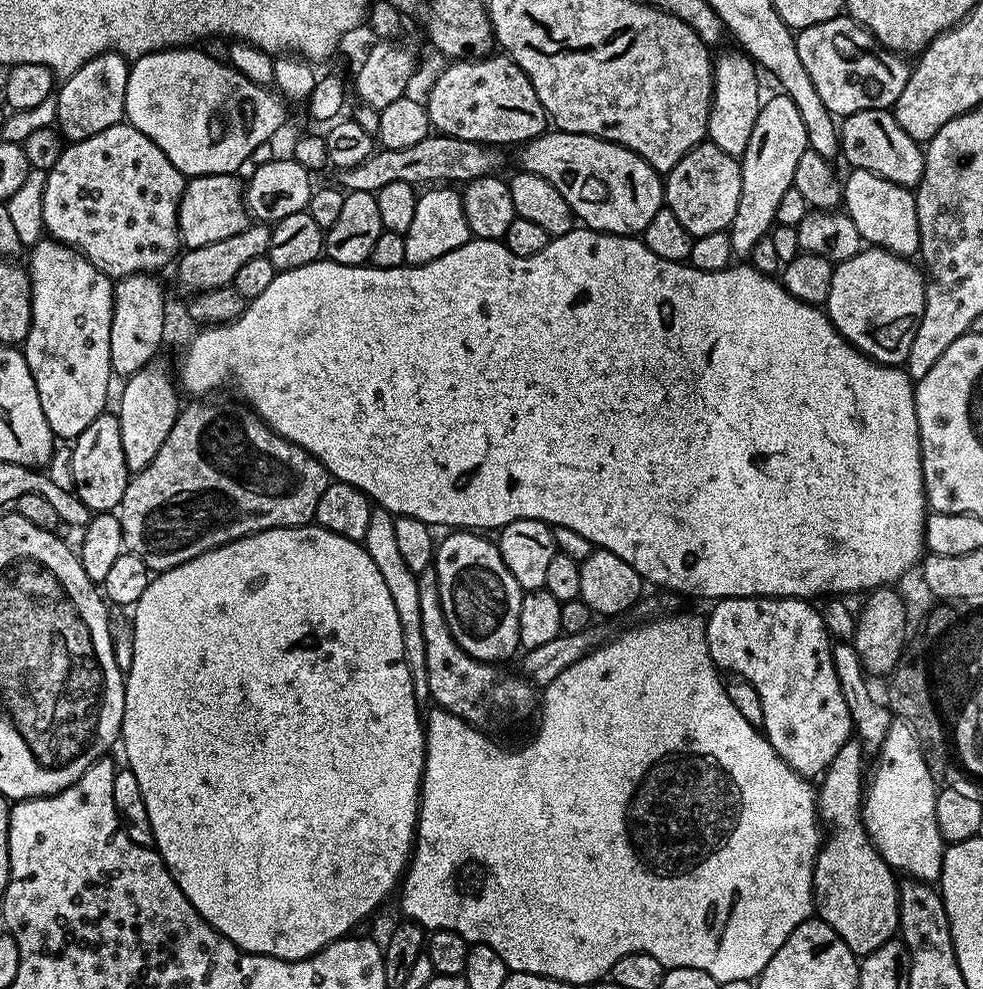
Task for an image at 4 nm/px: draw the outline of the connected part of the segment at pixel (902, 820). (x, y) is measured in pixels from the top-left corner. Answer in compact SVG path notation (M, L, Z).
M902 718L893 719L890 730L882 742L880 752L875 756L870 775L864 789L864 828L872 844L880 851L880 856L889 868L905 877L925 882L939 881L946 842L938 830L938 818L934 818L934 802L938 791L937 781L930 778L930 770L926 770L926 762L920 757L918 742L912 739L910 726Z

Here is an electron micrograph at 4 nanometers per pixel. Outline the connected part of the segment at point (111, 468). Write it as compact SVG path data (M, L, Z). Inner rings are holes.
M105 414L94 418L94 422L90 422L90 426L86 426L86 430L82 430L82 434L76 437L71 448L73 480L71 483L74 485L76 497L94 514L97 512L116 512L122 502L122 494L126 494L126 486L130 479L130 473L126 466L126 454L122 454L122 434L116 415Z

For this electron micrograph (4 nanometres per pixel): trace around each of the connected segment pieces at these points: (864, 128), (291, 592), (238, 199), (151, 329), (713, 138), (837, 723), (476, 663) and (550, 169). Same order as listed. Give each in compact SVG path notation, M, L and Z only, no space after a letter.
M871 108L870 110L858 110L854 114L843 117L838 124L840 130L840 150L842 160L848 163L849 169L861 168L870 170L890 182L894 182L903 188L915 189L920 179L924 176L925 149L921 141L910 138L902 126L898 126L895 115L887 108Z
M315 523L304 524L300 528L267 528L249 536L238 538L234 542L226 542L206 554L198 554L198 558L190 558L190 562L182 562L182 566L174 566L165 572L157 572L151 577L142 593L142 598L134 605L136 617L130 620L132 625L132 641L134 642L134 658L132 665L126 669L124 681L124 721L120 727L126 767L138 778L138 786L142 786L142 798L146 798L146 811L150 813L150 826L154 830L154 847L164 859L174 882L186 894L186 898L198 910L198 914L206 923L213 924L230 942L234 942L244 952L257 952L263 956L273 956L283 960L301 960L313 956L335 940L342 940L353 931L355 924L360 924L388 895L397 891L402 877L412 859L416 842L416 829L420 814L420 793L424 779L424 725L421 705L416 699L416 691L412 685L412 675L408 663L404 660L402 646L402 626L398 626L398 610L394 610L394 602L390 599L390 590L386 590L386 582L382 582L382 574L378 574L378 566L374 566L374 558L365 550L363 543L342 538L342 534L334 534L330 530L317 526Z
M218 173L217 176L193 176L185 183L178 210L180 238L185 249L222 242L222 238L242 234L242 230L248 228L250 217L244 202L245 185L239 178L236 174Z
M139 272L117 279L112 293L112 321L110 322L110 362L117 377L127 378L157 359L156 351L164 340L164 288L155 275Z
M724 52L720 57L715 57L712 65L712 109L707 134L707 139L718 146L718 150L726 150L726 154L737 158L743 157L750 143L750 134L754 131L754 122L758 122L762 103L760 80L756 77L757 65L747 55L739 55Z
M728 596L724 600L715 601L711 605L712 613L706 616L704 629L706 630L706 642L708 643L708 653L717 669L721 673L730 673L733 677L745 680L752 684L754 690L758 692L758 697L762 704L762 718L764 725L762 727L765 738L770 742L770 746L774 746L774 750L778 750L778 758L782 758L782 762L786 762L786 766L805 778L819 778L824 775L826 769L830 766L830 762L834 762L834 754L838 754L838 750L842 750L842 746L853 735L852 715L846 706L846 698L842 694L842 686L838 682L838 674L834 674L834 662L832 661L832 645L828 632L824 628L824 617L819 607L813 606L806 600L791 600L785 596Z
M435 567L418 573L418 599L422 613L422 642L426 642L426 674L431 703L481 730L500 728L503 724L526 719L532 707L535 704L537 707L537 689L523 675L500 673L495 663L474 658L458 646L444 617L440 579L436 576Z
M546 130L519 149L520 165L523 171L538 174L538 178L546 178L562 198L570 206L573 217L583 227L593 228L595 232L609 232L615 236L636 236L643 234L646 226L654 219L654 214L665 207L664 180L661 173L650 167L638 154L609 140L586 134L574 134L559 130Z

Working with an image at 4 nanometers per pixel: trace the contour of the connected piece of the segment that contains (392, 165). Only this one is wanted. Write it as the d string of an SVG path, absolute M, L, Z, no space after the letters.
M429 134L415 146L406 146L406 150L380 148L373 151L358 166L343 169L339 173L338 184L348 192L377 192L389 182L406 182L413 186L436 186L441 182L456 182L452 180L467 182L499 173L499 168L504 164L504 156L500 152L503 151L491 144L479 144L473 140L443 134Z

